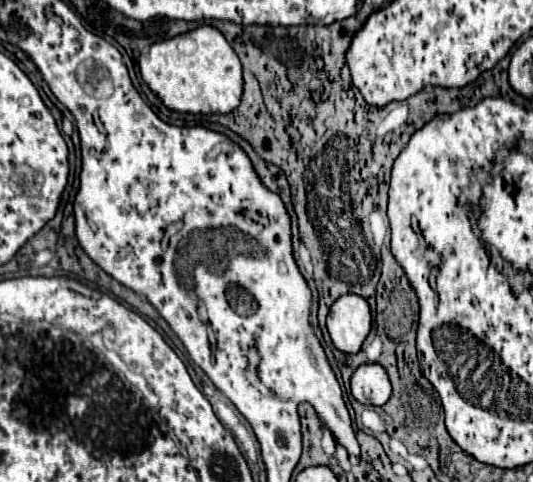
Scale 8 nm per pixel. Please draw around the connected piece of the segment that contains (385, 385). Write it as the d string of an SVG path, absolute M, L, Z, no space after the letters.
M372 362L372 364L362 364L356 368L350 380L350 390L358 402L382 406L388 402L392 386L384 366Z

